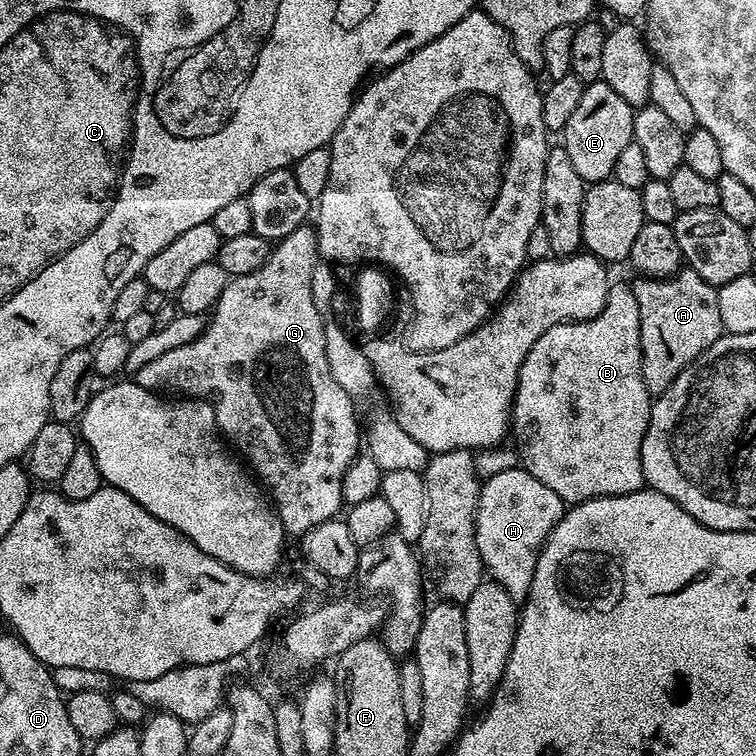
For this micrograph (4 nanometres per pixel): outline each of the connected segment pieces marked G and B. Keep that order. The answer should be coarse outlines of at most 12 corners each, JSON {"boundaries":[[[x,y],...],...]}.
{"boundaries":[[[315,227],[134,373],[214,402],[284,531],[341,515],[362,424],[326,362]],[[613,283],[512,397],[519,463],[568,506],[645,487],[653,397]]]}

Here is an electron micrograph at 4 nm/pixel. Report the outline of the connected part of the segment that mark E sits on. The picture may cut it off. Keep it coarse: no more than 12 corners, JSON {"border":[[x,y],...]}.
{"border":[[585,87],[562,146],[585,182],[607,180],[633,143],[634,109]]}

